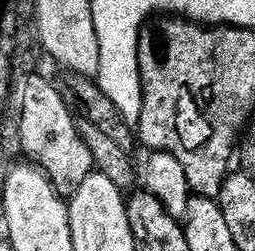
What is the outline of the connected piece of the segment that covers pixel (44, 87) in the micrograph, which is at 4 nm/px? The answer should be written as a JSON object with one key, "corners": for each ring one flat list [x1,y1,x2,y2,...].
{"corners":[[31,75,22,92,22,151,27,158,33,159,50,174,58,192,72,195,95,172,92,151,88,151,88,143,78,130,75,110,71,102,46,77]]}

